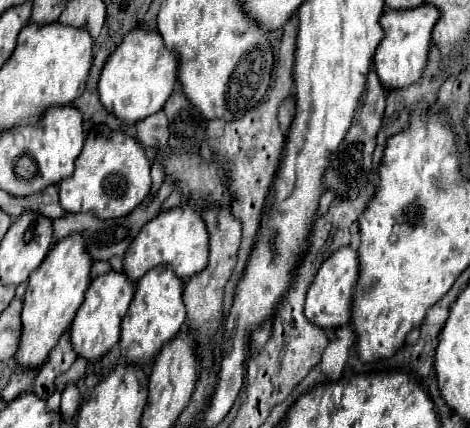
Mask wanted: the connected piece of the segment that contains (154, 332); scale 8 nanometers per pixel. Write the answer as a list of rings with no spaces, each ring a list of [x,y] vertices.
[[[157,266],[149,270],[141,280],[137,280],[135,296],[121,324],[119,350],[129,362],[145,364],[161,352],[163,344],[169,342],[181,330],[185,322],[183,306],[183,280],[169,266]]]

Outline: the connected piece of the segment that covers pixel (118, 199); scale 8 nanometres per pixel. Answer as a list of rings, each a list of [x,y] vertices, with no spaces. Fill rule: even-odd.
[[[95,124],[85,138],[81,156],[75,162],[75,172],[59,182],[61,208],[65,212],[95,212],[101,218],[127,216],[151,190],[151,162],[145,148],[135,138],[113,132],[105,124]]]

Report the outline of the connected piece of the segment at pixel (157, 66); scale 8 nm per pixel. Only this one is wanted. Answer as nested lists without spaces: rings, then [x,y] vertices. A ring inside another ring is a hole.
[[[135,28],[131,30],[117,50],[107,58],[101,80],[99,80],[99,98],[109,114],[117,120],[135,124],[145,116],[161,110],[167,98],[171,96],[177,82],[177,54],[165,48],[159,32]]]

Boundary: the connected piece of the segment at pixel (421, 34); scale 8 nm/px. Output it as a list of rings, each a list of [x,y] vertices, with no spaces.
[[[423,4],[411,10],[385,12],[381,16],[379,24],[385,30],[385,38],[381,40],[381,44],[377,46],[377,54],[373,56],[381,84],[385,84],[387,88],[401,88],[405,84],[413,84],[413,80],[419,80],[431,48],[431,32],[439,16],[439,10],[431,4]]]

